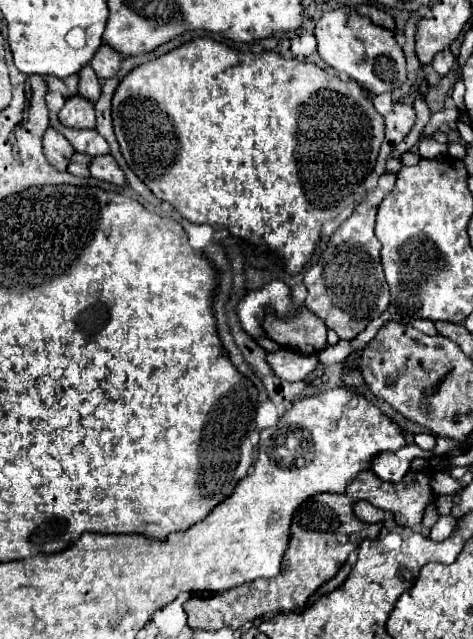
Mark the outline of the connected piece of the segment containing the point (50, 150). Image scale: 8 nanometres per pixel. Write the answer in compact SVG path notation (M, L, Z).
M48 128L48 132L44 134L44 156L46 160L60 172L66 172L68 162L74 154L72 144L68 144L68 140L56 132L54 128Z

